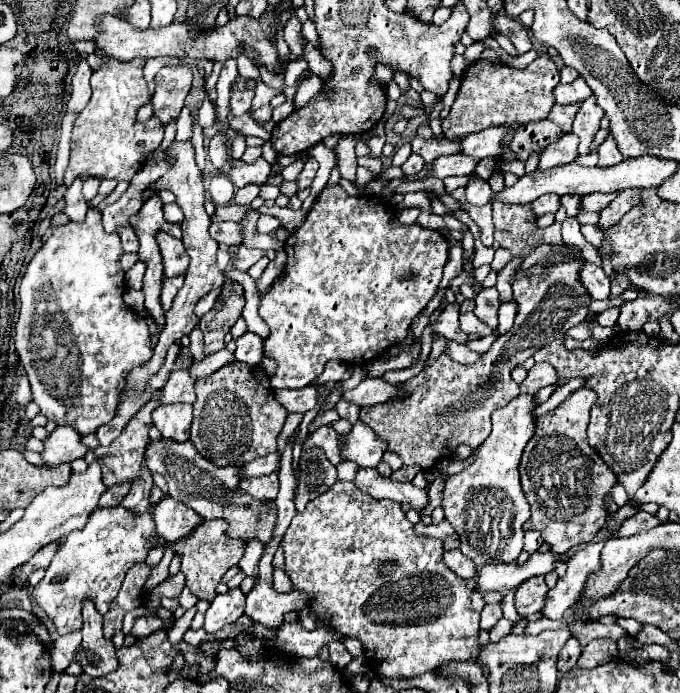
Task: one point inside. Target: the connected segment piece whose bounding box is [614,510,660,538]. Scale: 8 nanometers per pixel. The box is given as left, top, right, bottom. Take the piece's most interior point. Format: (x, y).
(641, 521)

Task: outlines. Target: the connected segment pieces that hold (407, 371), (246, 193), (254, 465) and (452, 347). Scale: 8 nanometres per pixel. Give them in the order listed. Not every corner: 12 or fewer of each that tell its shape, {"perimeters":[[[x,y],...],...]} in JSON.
{"perimeters":[[[424,362],[404,370],[388,370],[380,378],[398,384],[414,378]],[[248,184],[234,194],[236,204],[252,204],[258,186]],[[270,454],[248,462],[244,478],[262,476],[278,470],[278,456]],[[448,342],[446,356],[462,364],[476,362],[482,354],[468,346]]]}

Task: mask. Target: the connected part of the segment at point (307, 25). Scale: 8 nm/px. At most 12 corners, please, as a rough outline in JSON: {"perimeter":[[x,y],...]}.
{"perimeter":[[308,19],[301,29],[302,35],[318,48],[315,23]]}

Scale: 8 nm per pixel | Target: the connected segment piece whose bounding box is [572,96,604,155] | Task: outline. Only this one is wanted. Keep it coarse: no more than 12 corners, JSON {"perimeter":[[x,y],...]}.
{"perimeter":[[594,96],[580,104],[572,132],[580,140],[578,153],[590,154],[602,112]]}

